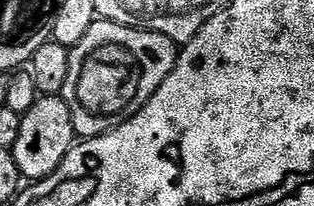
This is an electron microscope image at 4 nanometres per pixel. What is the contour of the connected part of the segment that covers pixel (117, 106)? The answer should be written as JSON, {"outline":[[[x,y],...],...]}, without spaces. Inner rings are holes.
{"outline":[[[95,20],[84,40],[70,51],[68,84],[60,95],[72,112],[75,135],[82,140],[99,138],[136,116],[172,72],[178,51],[174,41],[163,34]]]}

